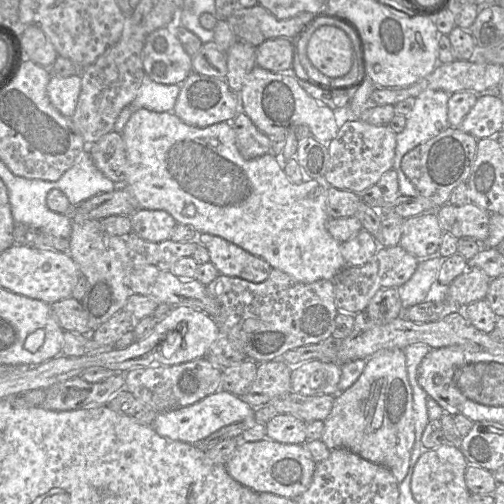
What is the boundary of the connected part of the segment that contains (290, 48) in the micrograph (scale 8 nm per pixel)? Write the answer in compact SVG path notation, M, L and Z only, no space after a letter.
M268 39L256 48L256 66L270 72L292 69L295 46L292 39Z

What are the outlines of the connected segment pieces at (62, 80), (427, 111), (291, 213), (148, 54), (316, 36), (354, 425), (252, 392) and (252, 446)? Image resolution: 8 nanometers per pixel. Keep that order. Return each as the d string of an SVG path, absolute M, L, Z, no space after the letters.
M81 75L49 78L47 96L51 105L63 116L74 114L81 91Z
M427 90L421 93L415 98L412 110L406 115L404 130L396 135L392 169L397 173L400 195L418 196L415 187L401 169L401 161L409 151L450 127L447 117L449 96L441 90Z
M141 108L132 113L121 135L125 144L127 160L126 177L122 186L133 195L139 209L164 210L176 220L177 224L190 225L201 234L208 233L224 238L250 254L262 258L272 269L280 270L301 283L309 284L318 280L332 280L338 272L347 267L341 253L341 243L335 240L327 230L327 224L330 220L327 212L329 187L324 187L317 180L305 180L298 184L290 182L284 172L281 160L269 153L258 158L245 159L236 146L236 134L232 127L232 120L198 128L184 123L173 112L154 112Z
M173 26L152 32L142 50L146 77L165 85L181 84L192 72L192 60L174 34Z
M325 25L316 29L307 45L307 56L312 65L330 78L339 78L352 66L354 48L346 32Z
M384 349L367 359L358 380L344 392L335 395L328 417L323 421L321 441L330 449L347 449L365 460L388 468L400 484L407 475L412 449L415 443L415 413L413 392L407 374L404 349Z
M277 359L258 364L256 377L249 391L238 397L251 407L257 408L275 397L291 392L292 368Z
M264 438L255 442L240 442L225 464L228 474L241 485L256 493L272 493L296 499L310 486L316 463L304 444L284 444Z

